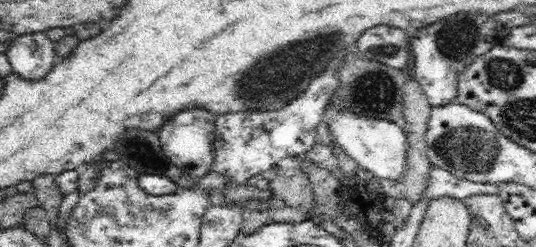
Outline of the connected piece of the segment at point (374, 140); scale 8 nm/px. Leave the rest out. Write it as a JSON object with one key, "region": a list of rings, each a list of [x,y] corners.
{"region":[[[332,100],[324,114],[324,121],[329,126],[331,142],[336,143],[362,169],[372,172],[376,178],[389,178],[390,180],[403,178],[408,137],[402,131],[400,122],[362,117],[348,109],[338,109],[338,106],[340,105],[336,105]]]}

